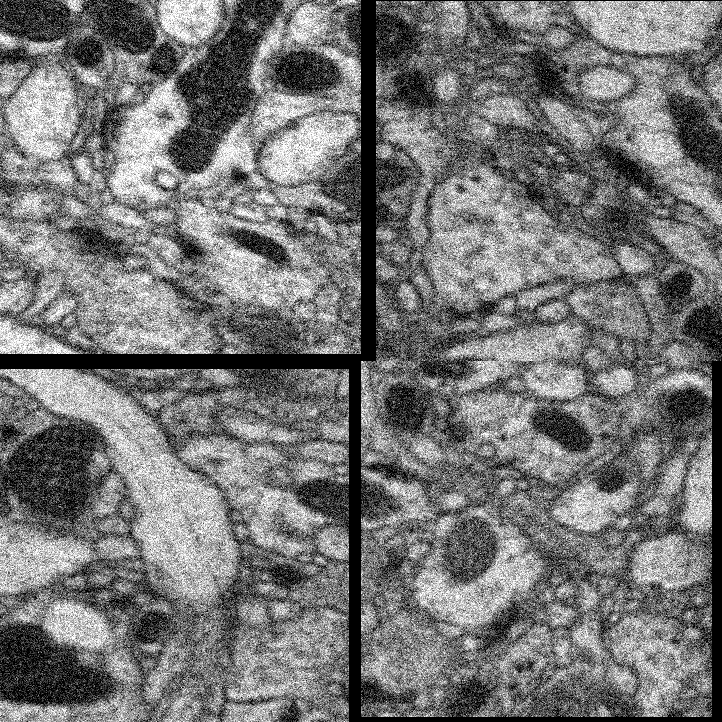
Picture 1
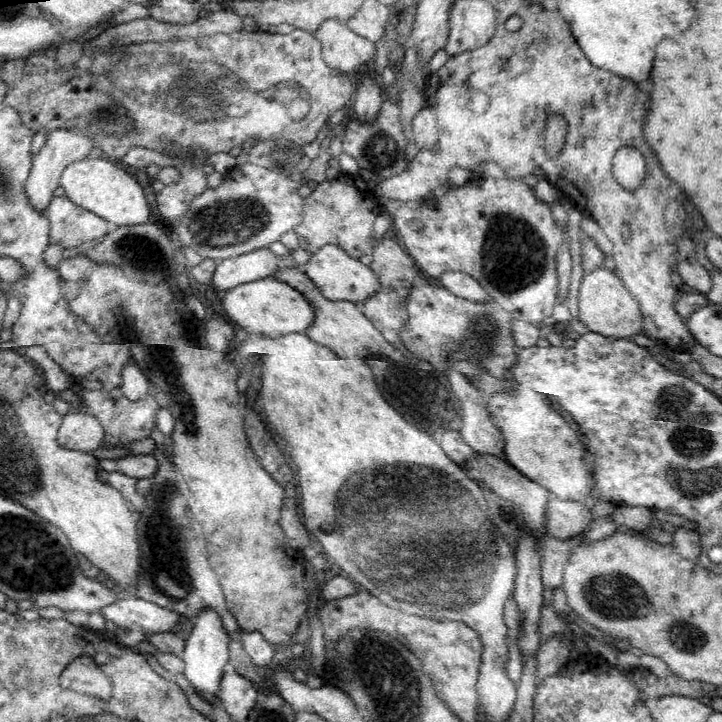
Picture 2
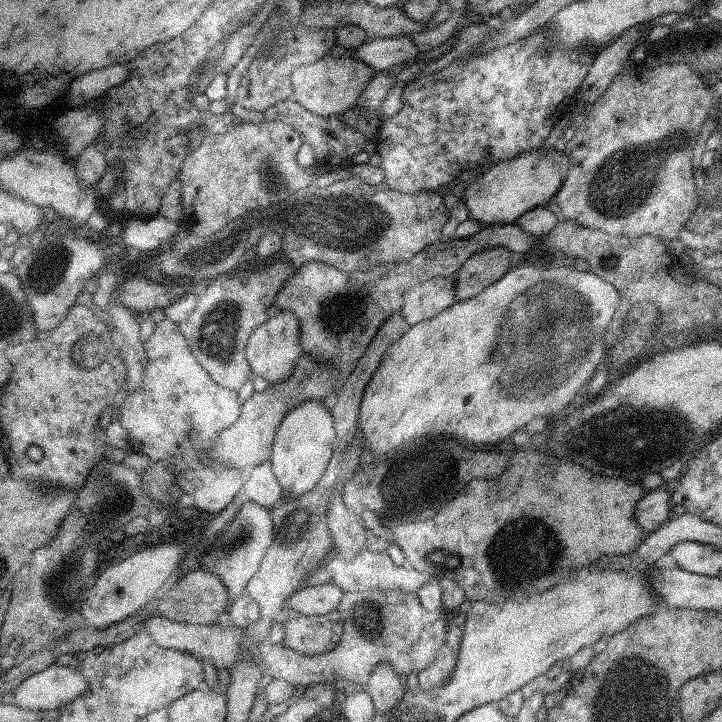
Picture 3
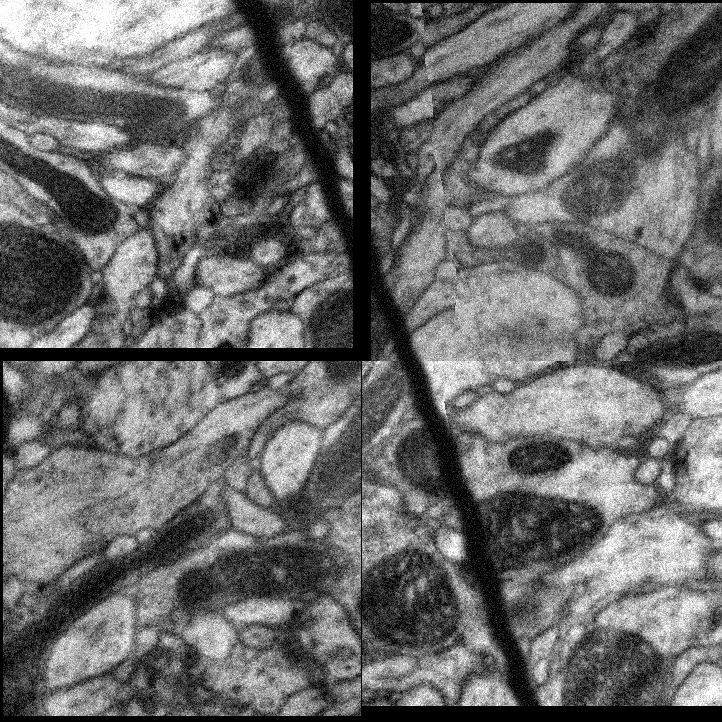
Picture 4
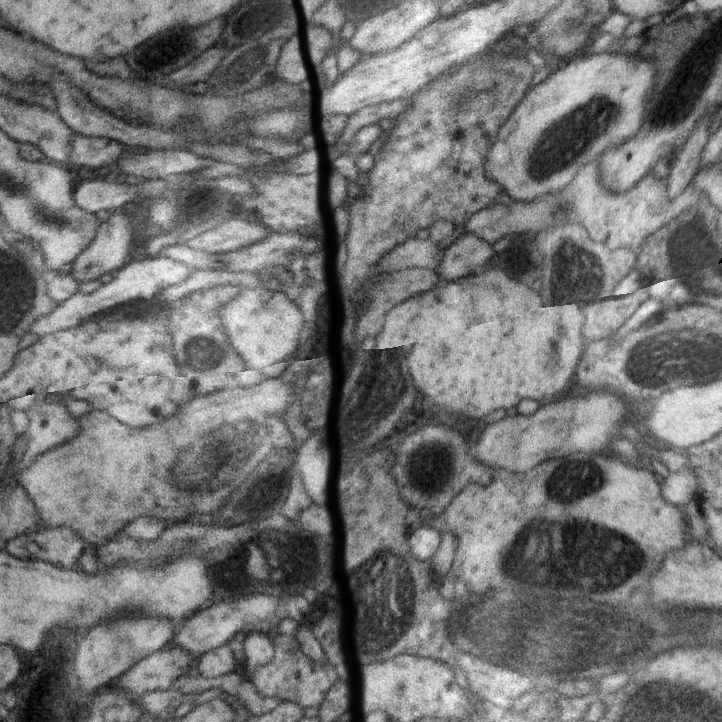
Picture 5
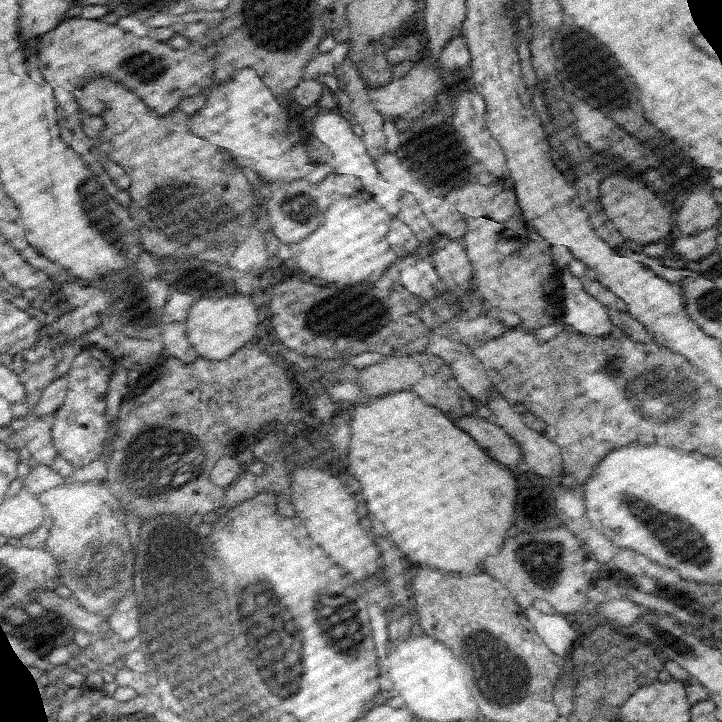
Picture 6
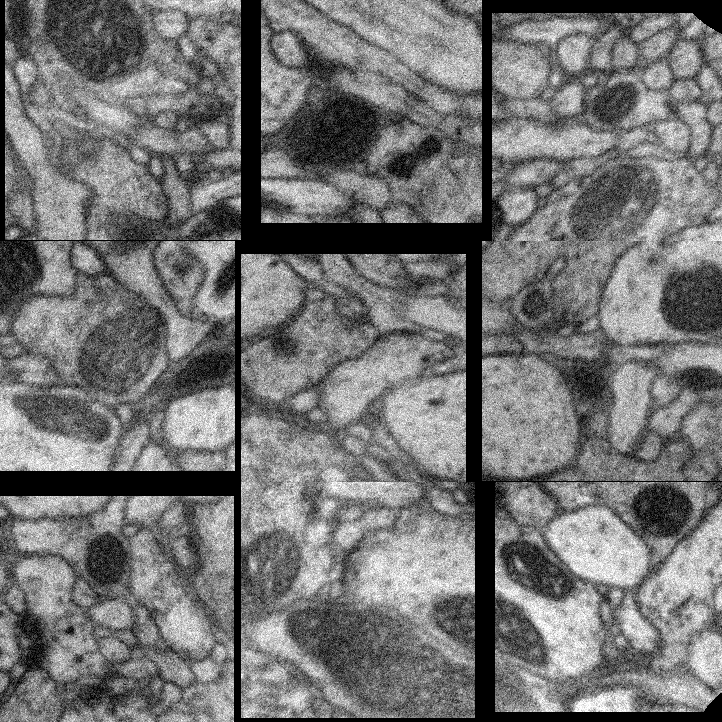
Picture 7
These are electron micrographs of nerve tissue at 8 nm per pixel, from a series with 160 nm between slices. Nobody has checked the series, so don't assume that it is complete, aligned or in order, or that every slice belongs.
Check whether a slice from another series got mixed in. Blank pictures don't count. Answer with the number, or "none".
1

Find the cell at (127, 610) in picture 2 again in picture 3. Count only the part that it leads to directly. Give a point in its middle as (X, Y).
(527, 721)

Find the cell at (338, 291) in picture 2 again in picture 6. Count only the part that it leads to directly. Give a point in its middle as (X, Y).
(350, 246)

